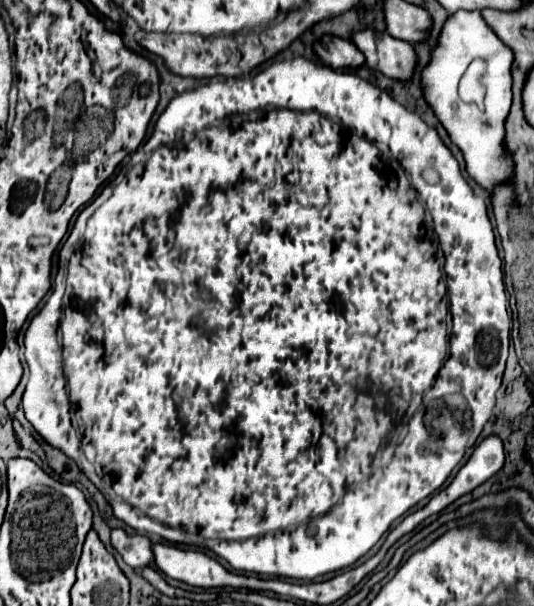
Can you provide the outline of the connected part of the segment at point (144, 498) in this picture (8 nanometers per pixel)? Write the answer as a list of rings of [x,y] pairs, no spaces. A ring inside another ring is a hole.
[[[304,57],[274,63],[254,77],[210,81],[198,89],[176,95],[160,115],[154,137],[150,137],[142,149],[148,155],[142,163],[142,173],[126,173],[106,201],[97,197],[79,214],[60,250],[59,271],[48,303],[32,317],[26,329],[24,355],[30,365],[30,379],[24,391],[26,419],[46,443],[74,459],[112,505],[114,515],[140,533],[156,533],[172,543],[208,547],[236,571],[258,575],[314,579],[356,563],[400,515],[432,495],[450,477],[464,455],[464,451],[450,453],[438,449],[424,427],[410,431],[410,427],[416,425],[412,421],[416,421],[414,415],[422,405],[424,393],[434,385],[436,397],[448,393],[462,393],[466,397],[474,415],[470,445],[474,445],[484,423],[492,415],[508,357],[512,319],[508,315],[508,299],[502,281],[502,260],[494,245],[486,203],[474,195],[472,187],[462,177],[452,151],[416,113],[410,113],[386,91],[356,73],[334,71],[328,65]],[[424,167],[434,167],[440,173],[438,185],[430,185],[422,179],[420,173]],[[426,209],[432,215],[436,239],[420,233]],[[67,265],[68,275],[65,276]],[[448,313],[452,315],[450,335]],[[61,319],[64,349],[57,339]],[[404,427],[406,437],[402,441],[392,441],[396,443],[396,461],[376,467],[376,457],[384,445],[390,443],[396,433],[400,435]]]

